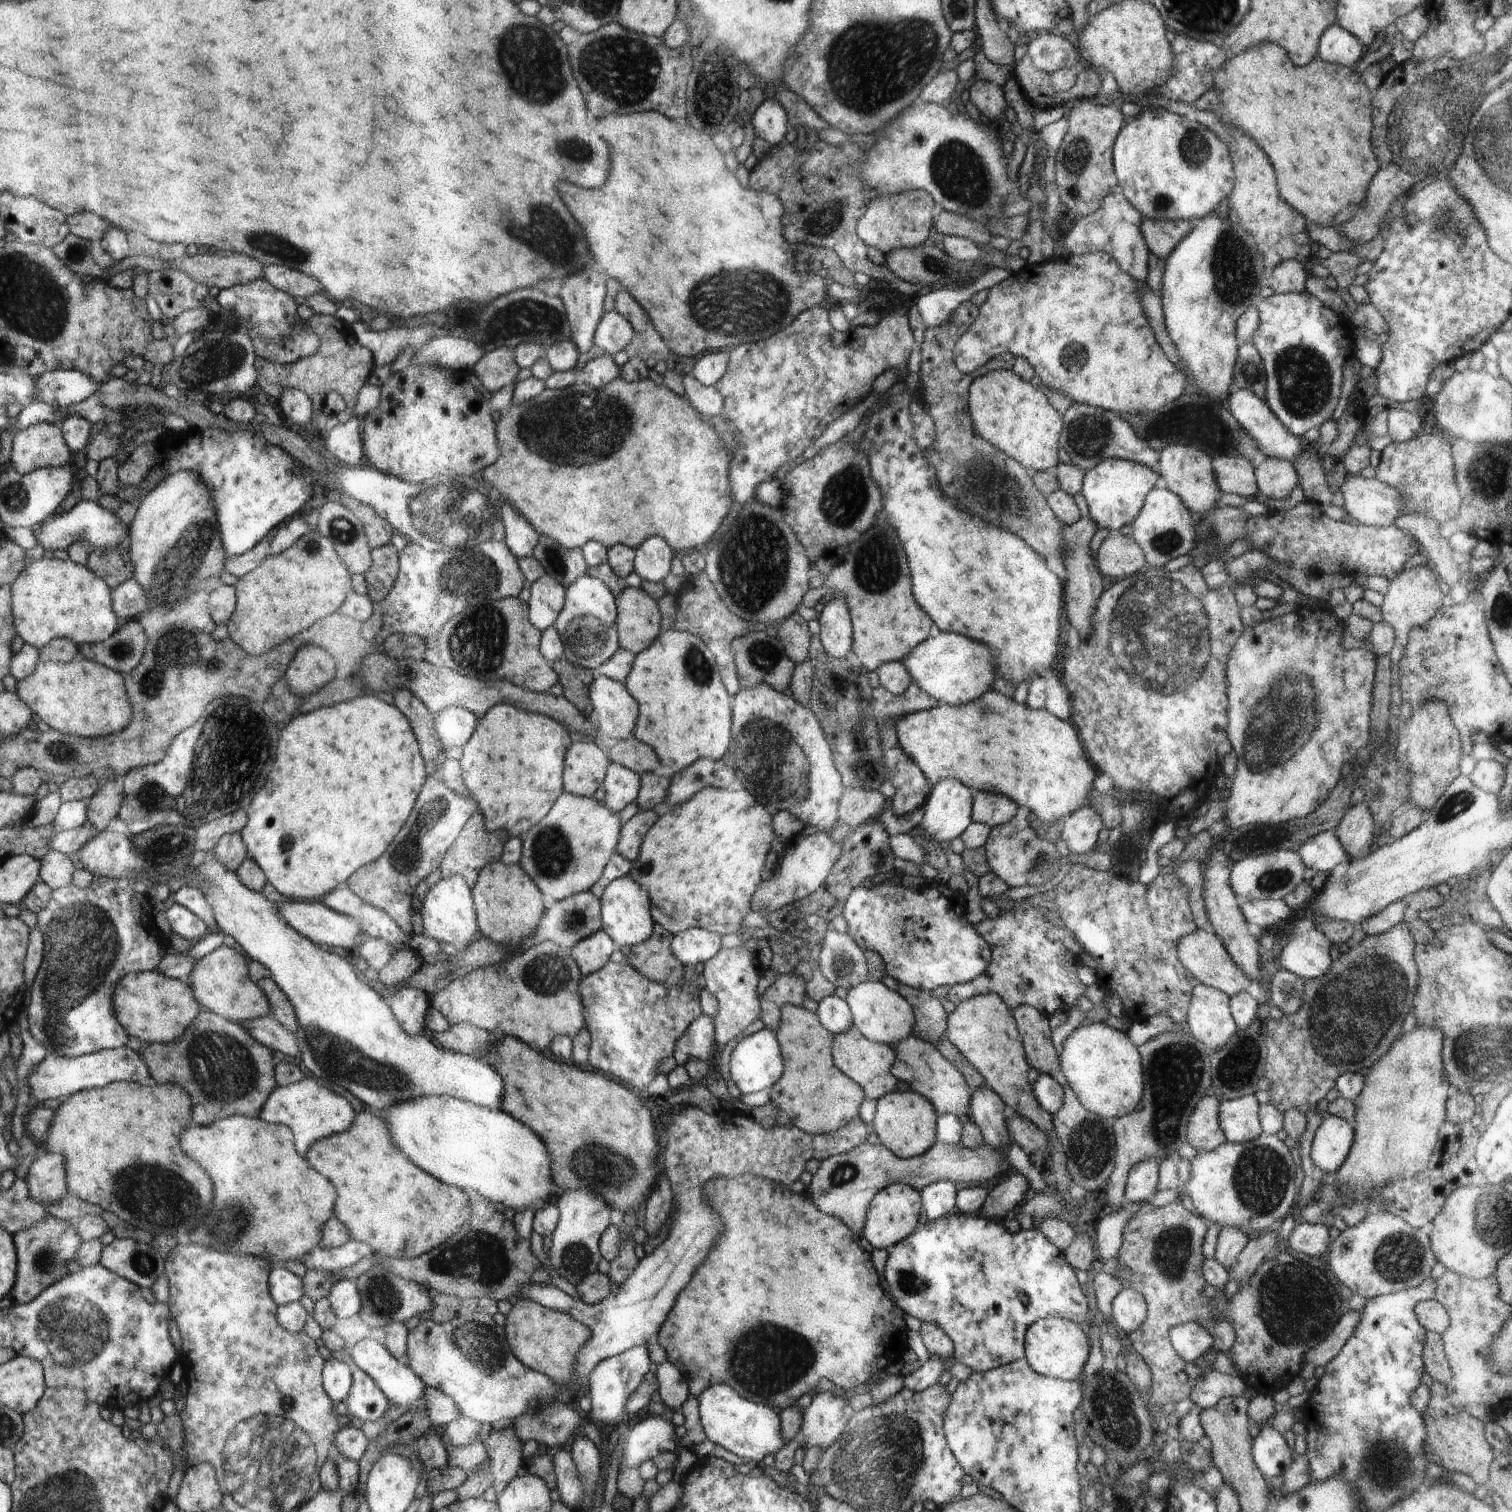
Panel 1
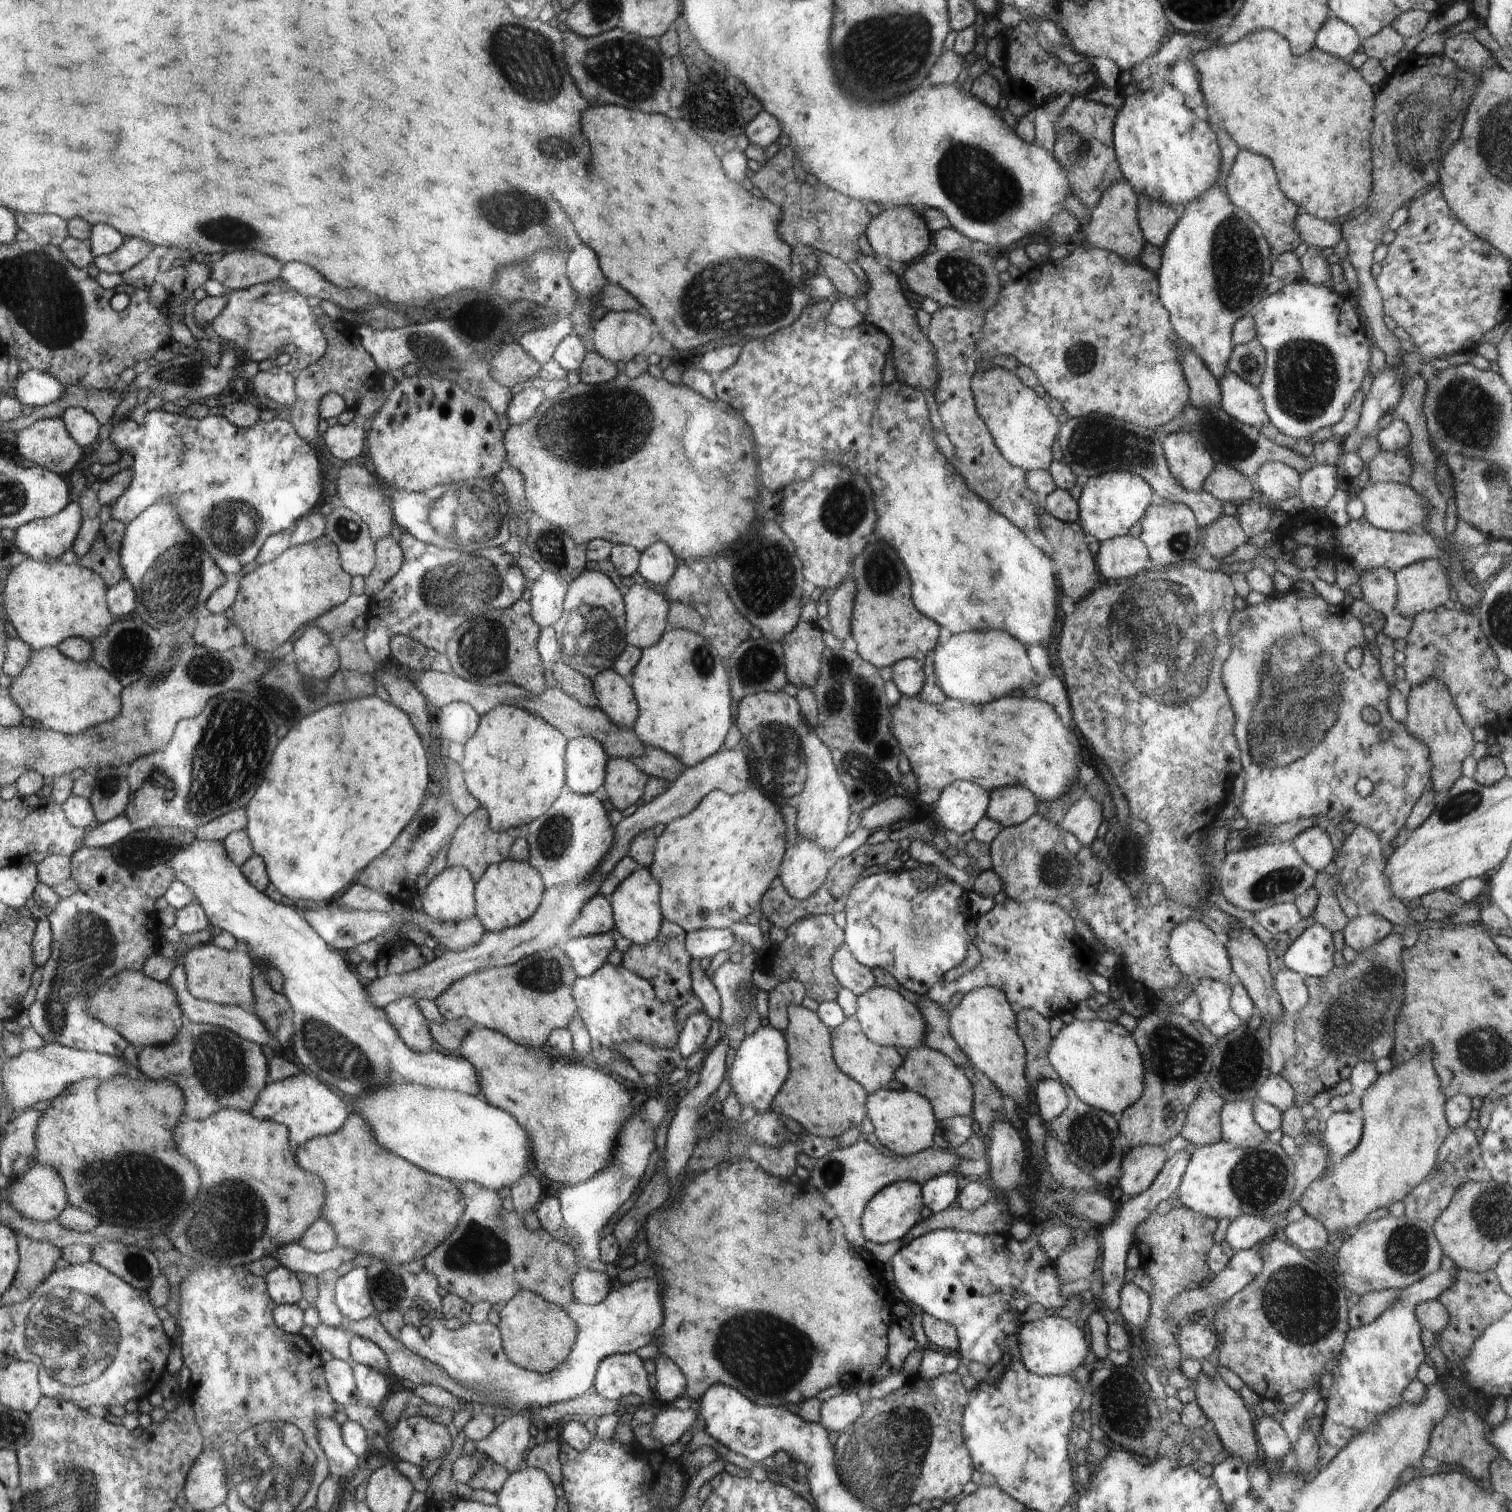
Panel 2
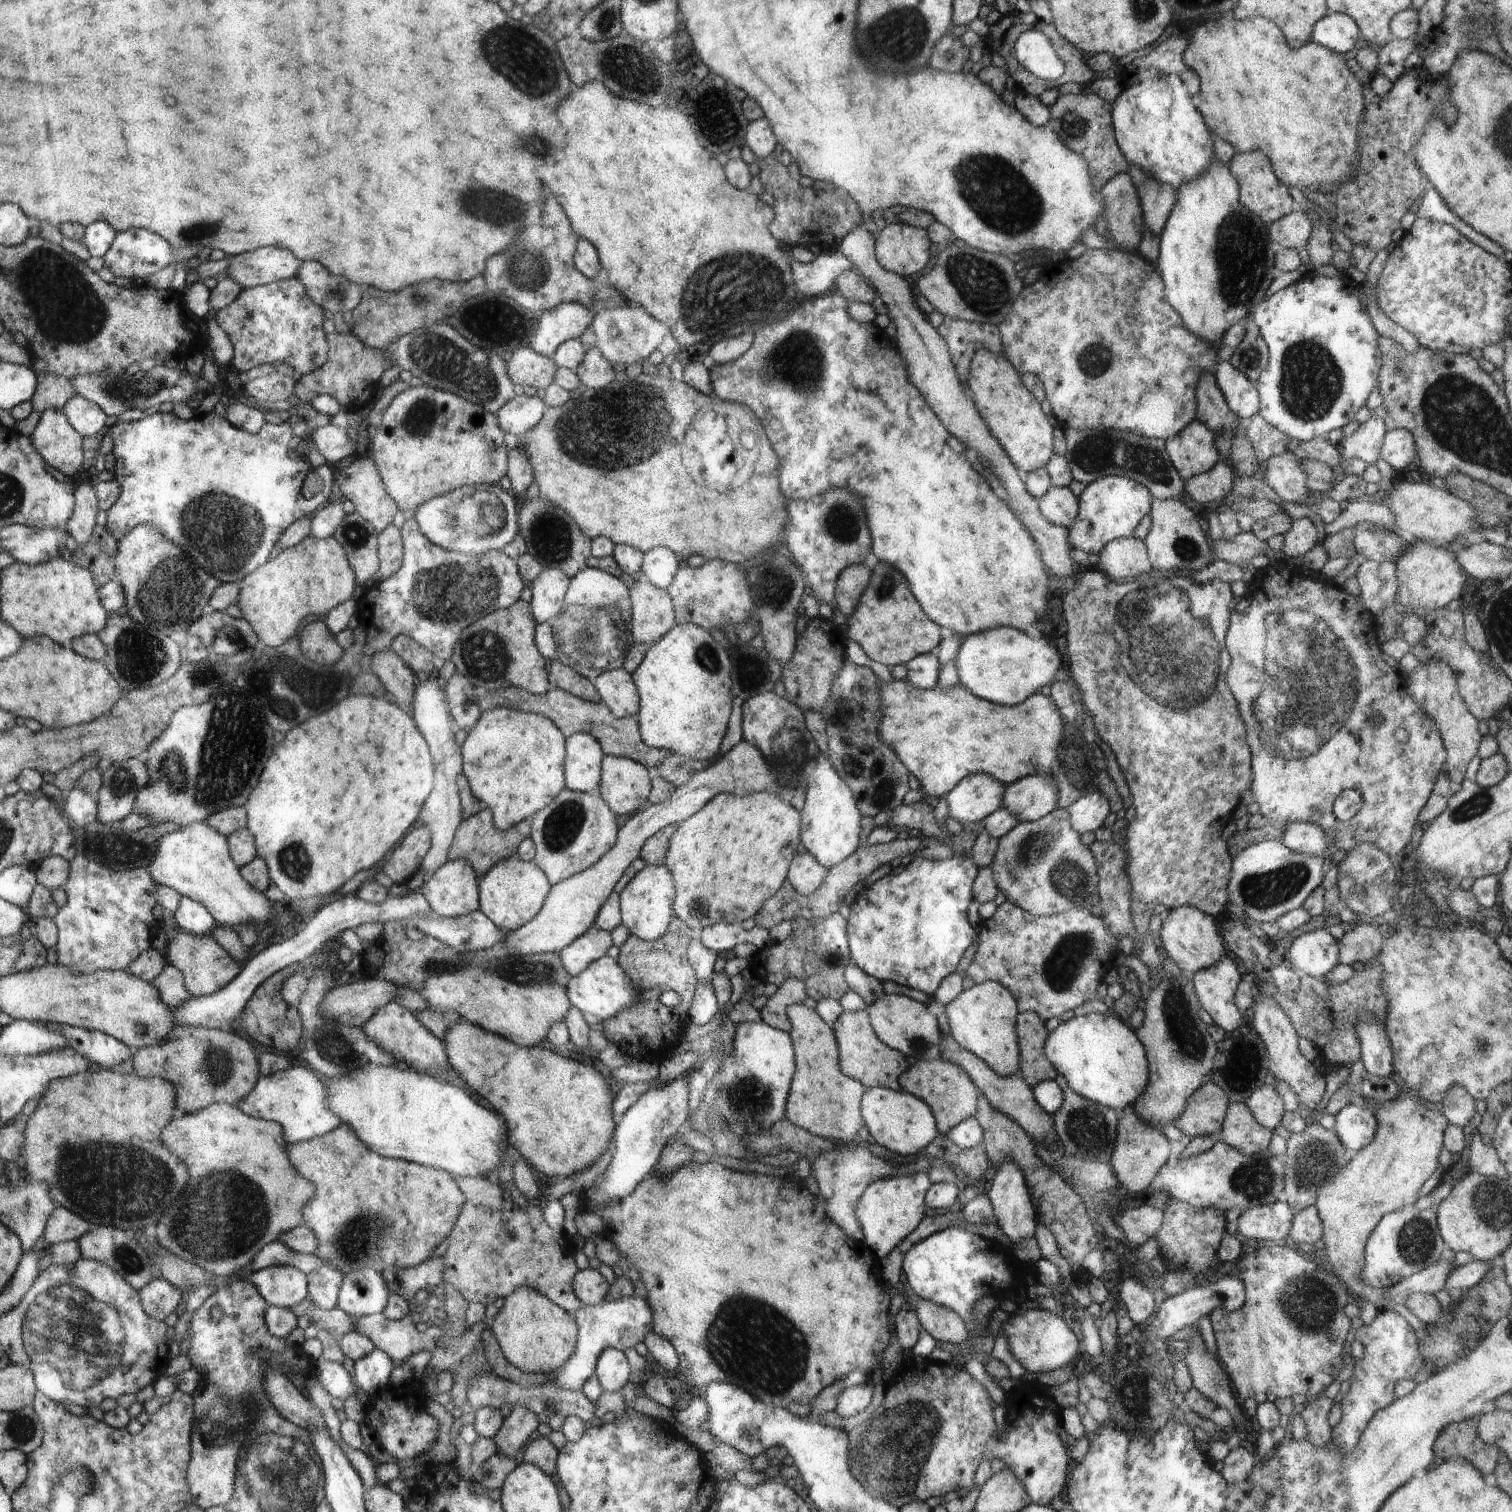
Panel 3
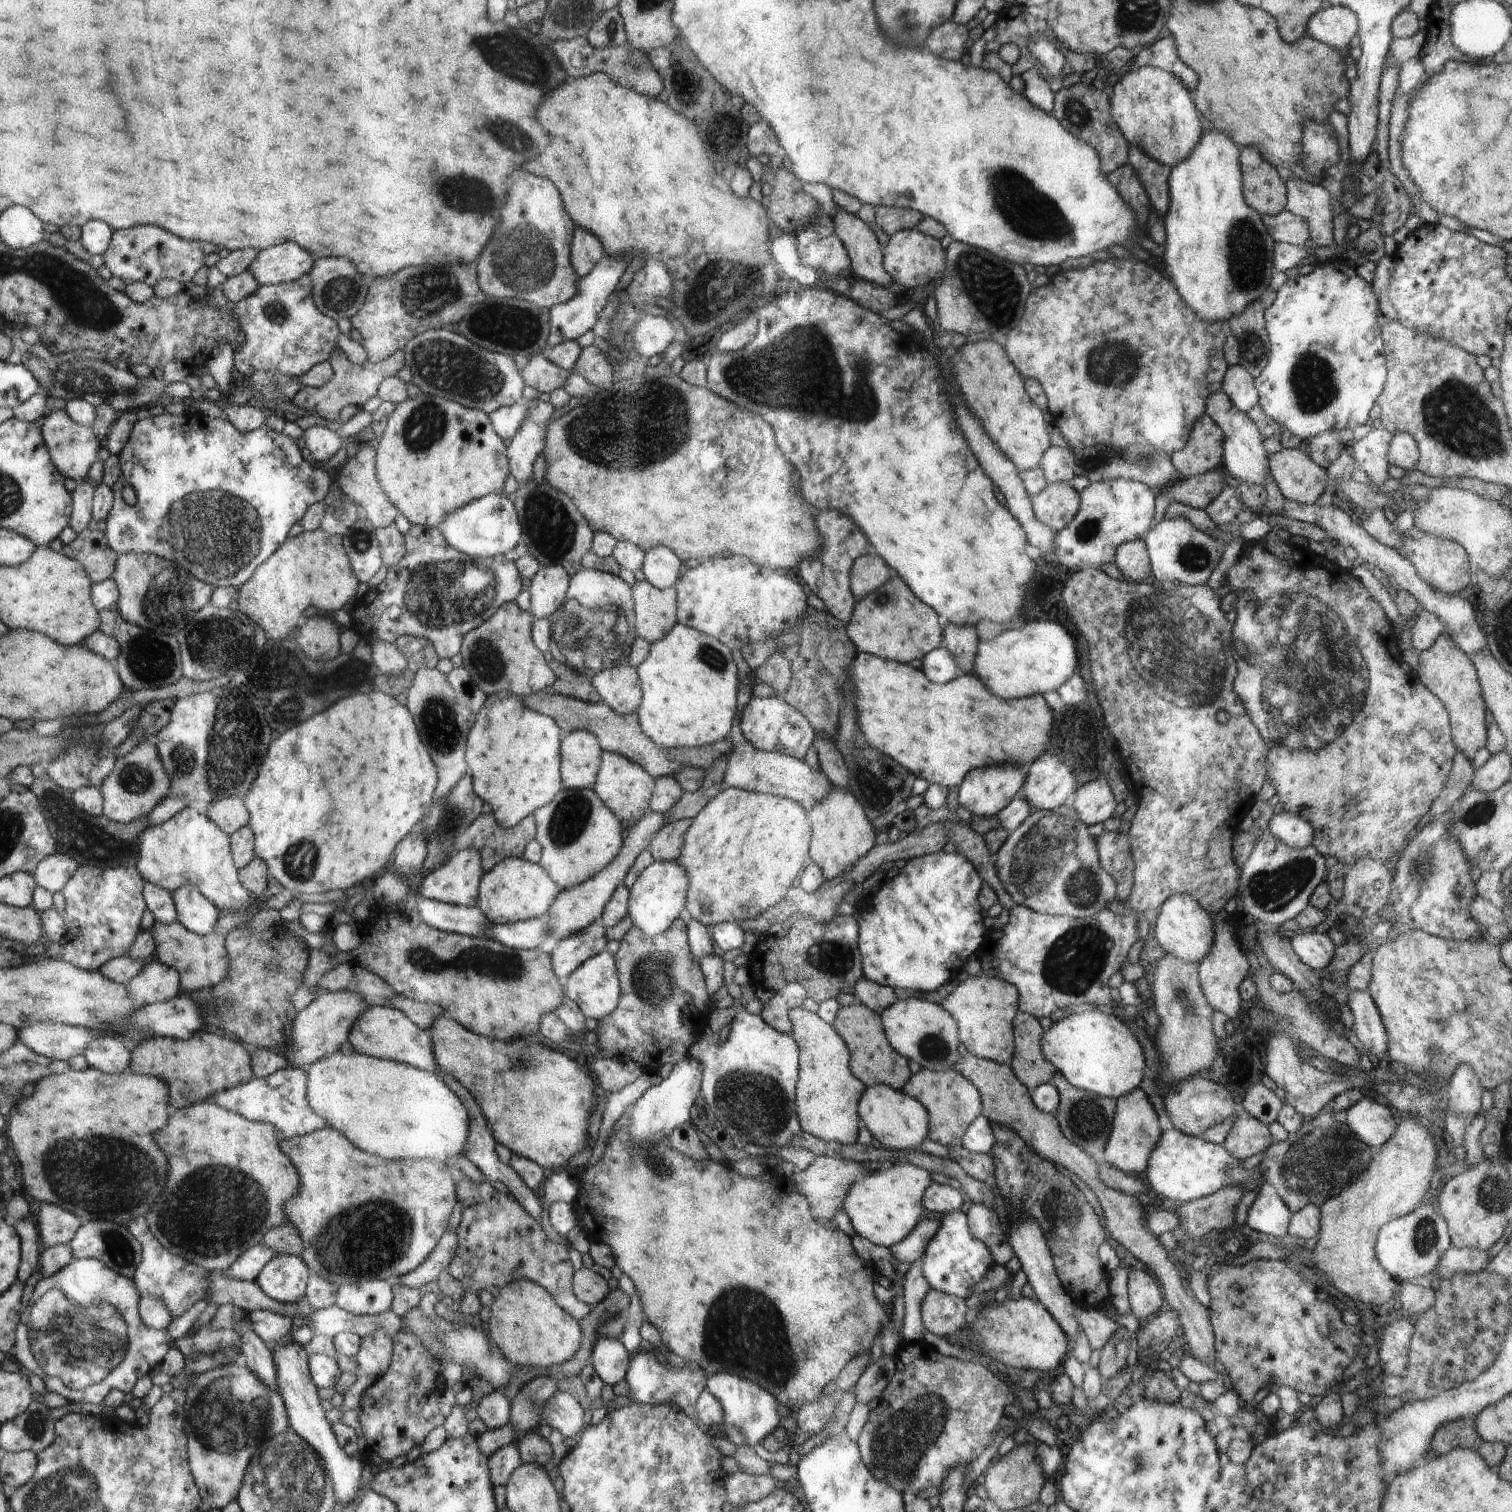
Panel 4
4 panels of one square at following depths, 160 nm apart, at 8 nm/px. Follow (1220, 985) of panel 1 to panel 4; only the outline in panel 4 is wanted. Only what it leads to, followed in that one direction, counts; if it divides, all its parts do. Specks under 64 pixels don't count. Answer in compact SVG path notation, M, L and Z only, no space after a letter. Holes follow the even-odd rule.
M1180 893L1171 896L1160 905L1154 926L1155 939L1166 953L1185 961L1198 963L1211 947L1214 936L1213 924L1213 916L1206 912L1192 896Z

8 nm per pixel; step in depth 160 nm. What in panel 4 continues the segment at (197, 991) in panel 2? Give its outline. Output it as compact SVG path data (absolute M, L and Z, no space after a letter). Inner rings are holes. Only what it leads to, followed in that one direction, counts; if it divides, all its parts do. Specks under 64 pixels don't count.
M254 904L247 909L223 910L223 915L220 916L219 922L215 924L210 935L193 933L177 920L168 924L155 920L153 927L150 928L155 944L154 959L178 971L182 992L193 993L206 987L213 987L226 978L227 972L230 971L228 953L224 946L226 936L236 926L248 923L256 914L256 910L258 908Z

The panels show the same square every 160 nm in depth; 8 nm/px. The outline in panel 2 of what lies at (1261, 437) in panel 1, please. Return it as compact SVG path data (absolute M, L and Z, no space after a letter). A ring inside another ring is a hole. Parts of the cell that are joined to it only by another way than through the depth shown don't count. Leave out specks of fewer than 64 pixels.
M1228 370L1219 386L1222 396L1221 406L1226 414L1241 424L1258 430L1270 422L1260 392L1252 384L1248 384Z

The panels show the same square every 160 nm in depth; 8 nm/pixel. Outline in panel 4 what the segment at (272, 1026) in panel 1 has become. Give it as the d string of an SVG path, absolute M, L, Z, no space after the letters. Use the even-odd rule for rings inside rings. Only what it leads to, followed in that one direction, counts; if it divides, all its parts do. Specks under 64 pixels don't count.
M156 959L149 960L126 986L138 1007L174 998L181 992L178 971Z

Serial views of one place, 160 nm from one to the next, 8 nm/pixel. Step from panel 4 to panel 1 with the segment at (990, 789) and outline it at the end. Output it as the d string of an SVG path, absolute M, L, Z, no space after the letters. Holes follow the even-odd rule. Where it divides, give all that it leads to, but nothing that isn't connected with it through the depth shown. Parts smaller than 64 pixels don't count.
M944 779L932 786L924 812L920 829L946 846L952 839L959 838L974 821L972 794L958 779Z

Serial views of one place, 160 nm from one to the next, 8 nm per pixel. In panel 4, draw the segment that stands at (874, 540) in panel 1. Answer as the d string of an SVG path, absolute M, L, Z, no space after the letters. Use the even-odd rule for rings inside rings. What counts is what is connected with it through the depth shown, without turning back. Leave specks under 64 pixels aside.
M894 572L882 587L857 601L854 614L846 625L847 635L858 652L870 653L898 663L910 664L912 660L922 659L924 655L934 651L936 646L942 646L938 614L922 604Z

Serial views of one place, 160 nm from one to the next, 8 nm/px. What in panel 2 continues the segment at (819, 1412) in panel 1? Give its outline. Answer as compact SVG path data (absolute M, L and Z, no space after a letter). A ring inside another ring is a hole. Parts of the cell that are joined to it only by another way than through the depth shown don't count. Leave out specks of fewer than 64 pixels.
M846 1391L825 1400L820 1404L820 1426L829 1433L842 1433L848 1424L852 1424L862 1414L862 1406L856 1394Z

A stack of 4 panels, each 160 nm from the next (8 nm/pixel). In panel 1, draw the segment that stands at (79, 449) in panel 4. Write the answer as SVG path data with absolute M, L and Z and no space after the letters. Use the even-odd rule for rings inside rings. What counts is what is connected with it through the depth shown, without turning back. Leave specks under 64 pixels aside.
M39 422L21 430L14 439L12 468L29 473L46 467L70 465L72 451L56 423Z

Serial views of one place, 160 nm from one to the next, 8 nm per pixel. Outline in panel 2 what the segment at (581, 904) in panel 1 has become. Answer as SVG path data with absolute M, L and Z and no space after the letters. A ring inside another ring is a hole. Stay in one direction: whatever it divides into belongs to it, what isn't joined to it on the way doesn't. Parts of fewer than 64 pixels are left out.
M597 893L586 902L586 906L584 906L583 912L580 912L576 923L568 928L567 936L571 939L578 936L612 933L614 929L615 918L611 902L608 897Z

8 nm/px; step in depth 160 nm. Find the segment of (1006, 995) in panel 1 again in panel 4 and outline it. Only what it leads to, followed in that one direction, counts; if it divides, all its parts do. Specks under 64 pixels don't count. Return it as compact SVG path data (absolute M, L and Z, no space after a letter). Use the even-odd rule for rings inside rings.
M1013 904L1010 908L1010 921L1002 930L987 929L984 933L984 946L976 954L980 958L982 973L1014 984L1019 992L1019 1010L1037 1019L1050 1017L1056 1010L1079 1004L1110 1004L1110 976L1121 969L1126 956L1138 938L1138 919L1130 911L1119 914L1102 909L1094 916L1086 918L1064 915L1042 914L1022 905Z

